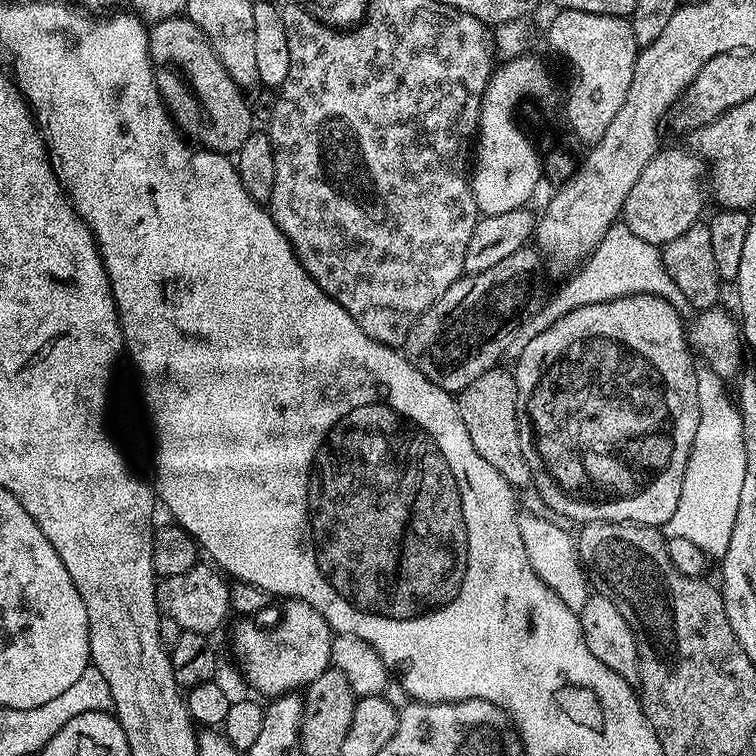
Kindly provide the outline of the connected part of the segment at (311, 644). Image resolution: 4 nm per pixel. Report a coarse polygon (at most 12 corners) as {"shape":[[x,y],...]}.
{"shape":[[288,598],[273,628],[240,618],[232,652],[261,697],[308,687],[333,630]]}

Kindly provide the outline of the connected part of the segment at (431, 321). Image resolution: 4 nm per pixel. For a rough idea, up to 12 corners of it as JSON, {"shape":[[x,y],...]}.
{"shape":[[525,246],[414,322],[408,361],[453,394],[497,367],[542,296]]}

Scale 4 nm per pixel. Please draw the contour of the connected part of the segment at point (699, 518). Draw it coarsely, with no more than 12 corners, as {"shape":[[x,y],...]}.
{"shape":[[696,368],[698,430],[662,526],[723,558],[746,474],[725,379]]}

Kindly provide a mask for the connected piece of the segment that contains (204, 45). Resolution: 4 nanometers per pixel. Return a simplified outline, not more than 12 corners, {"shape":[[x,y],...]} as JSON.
{"shape":[[183,15],[148,28],[160,99],[201,149],[254,130],[242,90]]}

